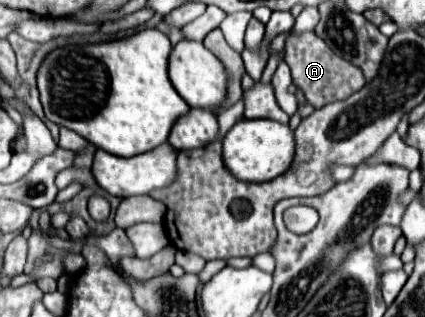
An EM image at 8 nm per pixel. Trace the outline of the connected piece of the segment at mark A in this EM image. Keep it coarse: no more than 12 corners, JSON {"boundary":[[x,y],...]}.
{"boundary":[[316,33],[290,35],[284,61],[314,109],[362,89],[362,69]]}

